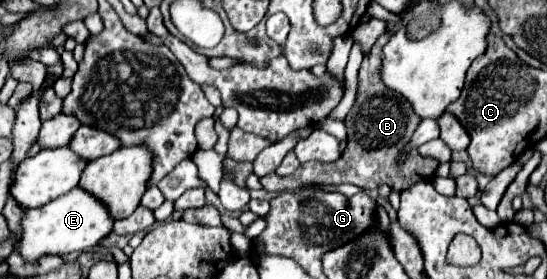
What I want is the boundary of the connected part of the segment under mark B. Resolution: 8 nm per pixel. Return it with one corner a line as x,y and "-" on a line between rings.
382,35
380,41
374,43
372,51
364,57
360,73
358,73
358,99
350,113
346,115
346,123
352,123
352,139
348,139
346,149
342,151
342,157
336,159
334,163
302,163
292,175
280,177
276,173
260,177
260,183
266,191
294,191
302,185
342,185
342,183
352,183
358,185
366,191
374,191
380,185
388,185
392,191
402,193
404,189
410,189
416,185
416,181
430,181
436,177
438,161
436,159
426,159
420,157
416,151
410,153
406,163
396,163
398,151
410,141
416,125
420,119
412,111
410,103
402,97
392,93
390,89
384,87
380,81
380,61
382,61
382,47
386,45
390,37

